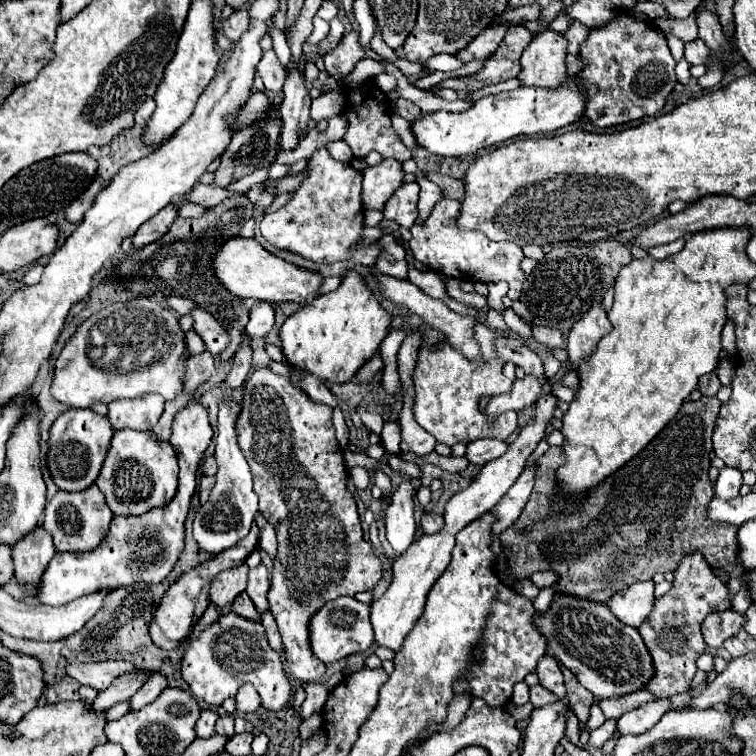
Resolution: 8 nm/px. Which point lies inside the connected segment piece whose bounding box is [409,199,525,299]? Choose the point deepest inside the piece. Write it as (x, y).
(439, 244)

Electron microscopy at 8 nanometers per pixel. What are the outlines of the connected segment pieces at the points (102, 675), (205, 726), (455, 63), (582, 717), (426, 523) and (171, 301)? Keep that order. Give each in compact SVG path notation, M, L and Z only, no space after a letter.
M103 661L103 663L69 663L67 665L67 675L77 679L81 685L89 685L97 691L107 689L121 673L135 673L141 671L137 665L131 665L127 661Z
M203 709L203 711L201 711L201 717L199 717L199 721L197 721L197 727L195 727L197 737L209 739L211 735L215 735L213 725L215 725L217 717L219 717L219 715L217 715L215 709Z
M433 55L433 57L429 57L429 61L425 61L425 63L421 63L423 65L423 71L421 73L417 73L417 75L407 75L407 81L409 83L415 83L417 79L421 79L421 77L425 77L425 75L431 75L431 73L435 73L435 71L455 71L455 69L459 69L463 63L457 59L457 57L453 57L453 55Z
M565 665L561 667L561 673L565 675L565 687L567 687L569 707L577 715L581 731L585 731L587 729L587 719L589 719L589 707L593 703L593 695L583 685L579 685L577 677L573 677L573 673L569 669L565 669Z
M429 511L421 519L421 527L423 527L423 533L427 533L427 535L437 533L443 527L443 517L437 515L437 513L433 513L433 511Z
M169 297L167 299L167 307L171 307L177 315L187 315L191 309L195 309L197 305L191 303L191 301L185 301L185 299L177 299L177 297Z

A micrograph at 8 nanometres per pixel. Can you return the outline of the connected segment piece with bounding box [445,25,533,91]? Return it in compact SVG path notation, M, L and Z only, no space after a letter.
M519 25L509 27L507 35L503 37L501 45L497 47L497 51L485 61L485 65L477 73L469 75L469 77L447 79L445 87L451 87L455 91L457 89L477 91L477 89L483 89L491 83L499 83L499 81L517 77L521 71L519 57L531 39L533 39L533 33L529 29L519 27Z

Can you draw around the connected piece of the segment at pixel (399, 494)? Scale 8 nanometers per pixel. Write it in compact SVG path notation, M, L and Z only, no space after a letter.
M403 481L391 495L385 509L385 529L387 541L395 553L403 553L415 541L415 519L413 519L413 497L415 487L409 481Z

